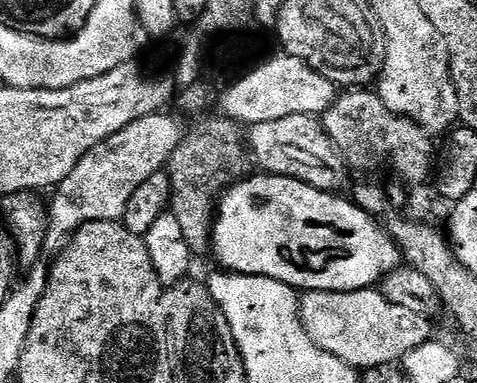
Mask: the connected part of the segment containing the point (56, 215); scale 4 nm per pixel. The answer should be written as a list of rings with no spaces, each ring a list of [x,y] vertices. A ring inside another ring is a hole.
[[[161,111],[130,123],[130,127],[118,131],[118,135],[106,139],[98,147],[91,149],[80,160],[78,167],[74,167],[74,171],[70,171],[70,175],[66,175],[63,183],[55,186],[54,192],[51,194],[51,196],[53,195],[52,201],[50,197],[48,234],[44,236],[45,254],[59,254],[68,244],[72,234],[86,223],[120,221],[123,218],[126,203],[130,203],[130,195],[134,195],[134,191],[138,191],[138,187],[144,180],[150,179],[150,175],[161,172],[167,166],[169,158],[172,157],[172,152],[176,150],[178,143],[184,138],[185,126],[180,126],[174,118],[167,117],[168,115],[167,112]]]

